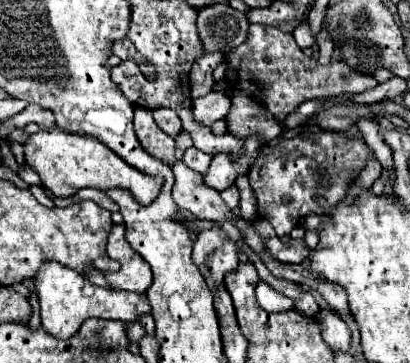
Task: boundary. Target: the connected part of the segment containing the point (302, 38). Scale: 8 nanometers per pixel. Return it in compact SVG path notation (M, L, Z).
M308 20L302 22L300 26L296 26L294 32L292 32L292 36L294 36L294 40L296 40L296 44L298 44L300 48L310 48L310 46L316 42L316 40L314 40L314 34L312 34L312 30L310 30Z

